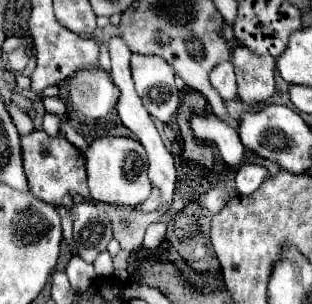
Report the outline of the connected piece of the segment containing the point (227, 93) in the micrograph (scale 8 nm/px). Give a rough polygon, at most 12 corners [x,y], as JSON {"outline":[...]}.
{"outline":[[232,62],[216,64],[210,82],[222,100],[234,100]]}

